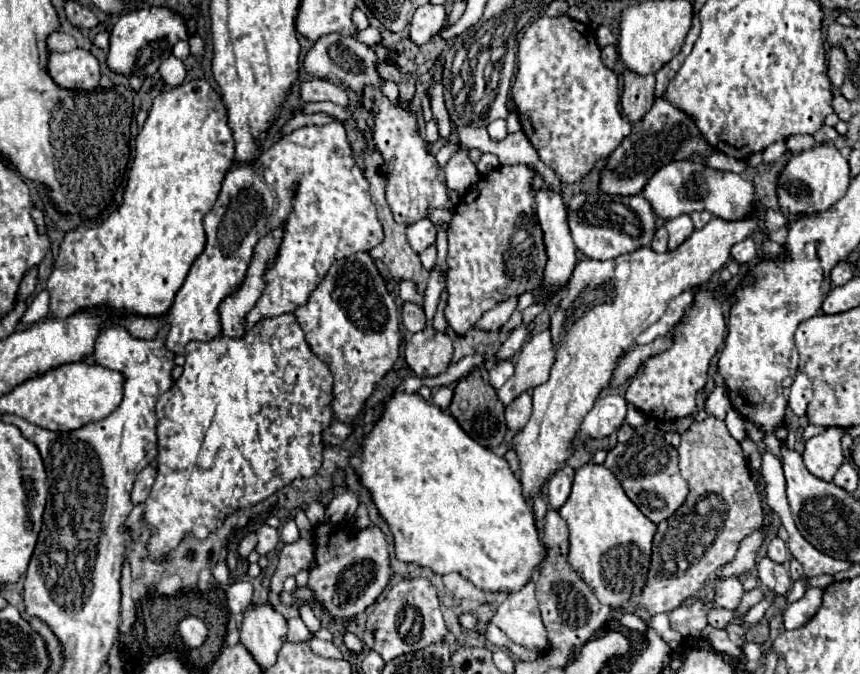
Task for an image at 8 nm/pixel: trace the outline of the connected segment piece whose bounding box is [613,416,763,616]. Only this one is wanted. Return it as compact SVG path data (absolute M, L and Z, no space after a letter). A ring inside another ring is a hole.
M707 416L701 422L693 422L691 428L681 436L679 450L679 470L681 476L689 484L689 496L685 504L667 520L663 520L657 526L657 534L653 538L653 550L651 550L651 566L645 578L645 588L641 594L633 596L625 606L613 608L615 614L635 614L639 608L647 610L649 616L655 616L659 612L671 612L685 604L689 598L697 594L705 586L711 574L715 574L719 568L729 564L743 538L747 538L753 530L763 526L763 504L757 492L755 482L751 480L747 458L735 438L731 438L727 426L723 420L715 416Z

